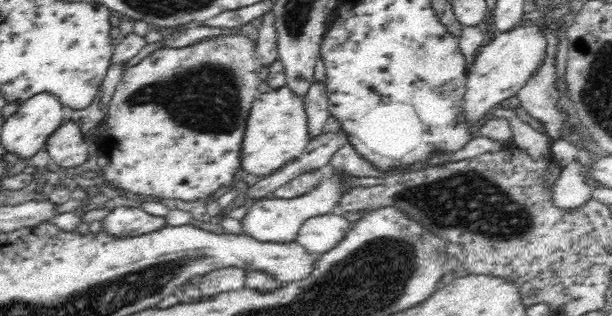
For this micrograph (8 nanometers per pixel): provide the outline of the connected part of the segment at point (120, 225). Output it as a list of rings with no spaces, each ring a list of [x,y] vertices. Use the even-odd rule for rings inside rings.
[[[116,207],[102,225],[116,234],[145,234],[168,225],[167,215],[153,215],[140,207]]]

